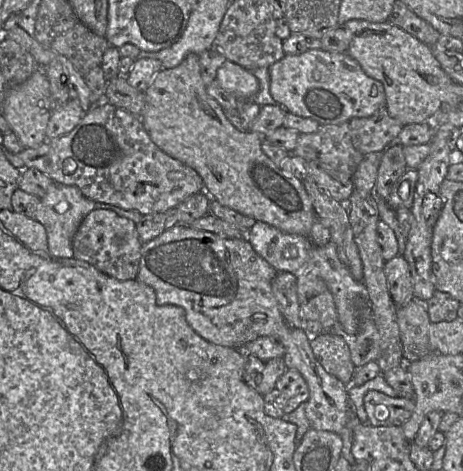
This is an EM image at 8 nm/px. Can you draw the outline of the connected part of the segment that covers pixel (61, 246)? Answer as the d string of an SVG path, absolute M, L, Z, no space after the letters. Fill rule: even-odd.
M52 183L33 215L33 219L42 224L47 233L49 253L55 258L72 258L72 239L82 220L95 208L95 201L83 196L75 186Z

